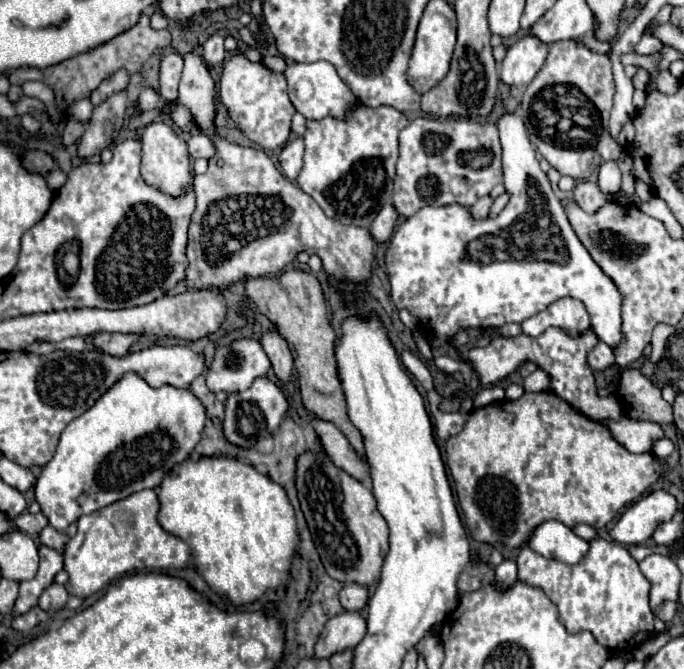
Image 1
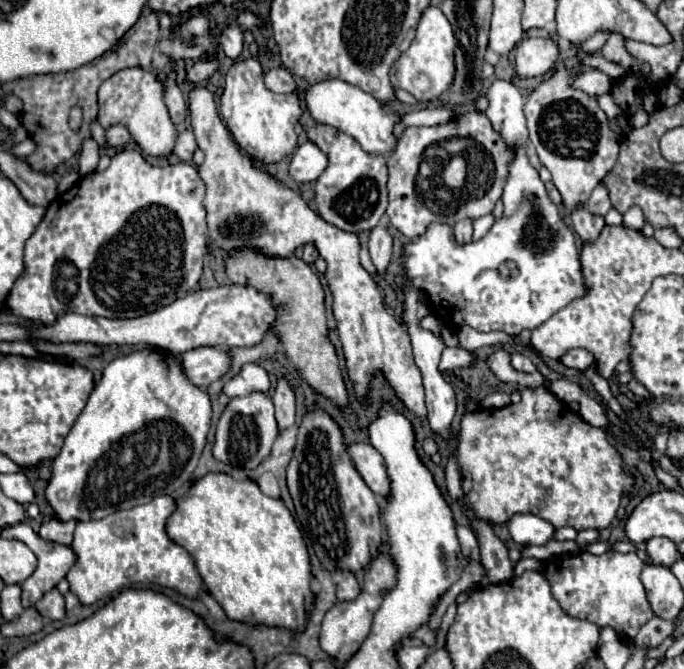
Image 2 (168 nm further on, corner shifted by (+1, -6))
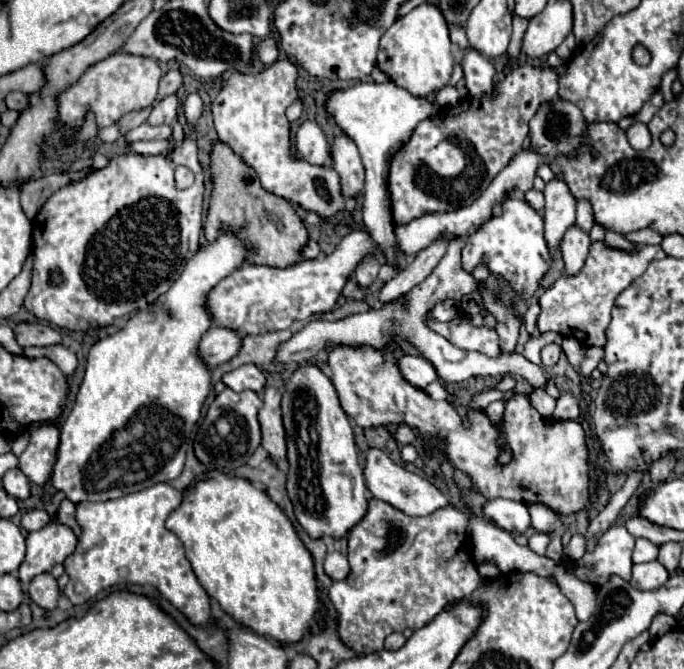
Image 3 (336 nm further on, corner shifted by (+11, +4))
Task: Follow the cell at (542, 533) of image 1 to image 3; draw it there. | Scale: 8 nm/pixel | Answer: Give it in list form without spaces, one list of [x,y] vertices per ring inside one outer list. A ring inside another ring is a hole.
[[[505,498],[487,500],[483,504],[483,514],[495,526],[499,526],[507,532],[515,532],[515,534],[523,534],[531,526],[531,518],[529,518],[527,506],[523,502],[505,500]]]

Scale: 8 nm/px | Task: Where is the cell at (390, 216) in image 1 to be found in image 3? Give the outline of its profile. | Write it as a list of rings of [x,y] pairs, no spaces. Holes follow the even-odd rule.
[[[375,254],[367,256],[355,270],[355,282],[359,288],[369,288],[369,284],[375,282],[377,278],[377,272],[379,272],[379,266],[381,266],[381,260],[377,260]]]

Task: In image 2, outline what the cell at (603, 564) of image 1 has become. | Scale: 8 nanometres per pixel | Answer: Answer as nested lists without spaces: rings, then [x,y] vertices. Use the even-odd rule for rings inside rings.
[[[581,552],[565,556],[561,560],[545,562],[541,572],[551,586],[553,598],[559,602],[565,614],[595,622],[599,630],[611,626],[625,642],[633,642],[639,628],[653,616],[641,584],[643,566],[645,564],[637,558],[637,554],[605,552],[601,556],[595,556]]]

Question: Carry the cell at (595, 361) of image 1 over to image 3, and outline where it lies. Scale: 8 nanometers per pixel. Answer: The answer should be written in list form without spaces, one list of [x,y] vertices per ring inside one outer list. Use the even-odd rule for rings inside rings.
[[[547,344],[543,350],[541,350],[541,360],[543,360],[543,366],[549,368],[549,366],[555,366],[557,360],[561,356],[561,346],[559,344]]]

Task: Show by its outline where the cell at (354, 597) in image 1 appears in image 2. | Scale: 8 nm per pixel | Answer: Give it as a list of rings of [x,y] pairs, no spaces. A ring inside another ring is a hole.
[[[343,572],[341,582],[337,584],[337,600],[339,602],[349,602],[355,600],[359,596],[359,584],[355,580],[355,576],[351,572]]]

